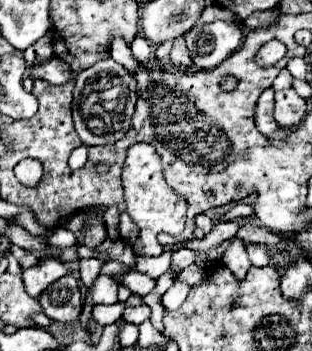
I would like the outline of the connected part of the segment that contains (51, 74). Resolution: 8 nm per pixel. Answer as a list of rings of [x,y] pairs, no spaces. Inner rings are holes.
[[[57,57],[41,63],[41,65],[35,65],[27,71],[27,75],[31,79],[43,79],[43,81],[49,81],[49,83],[65,83],[67,79],[73,77],[69,65],[65,61],[59,61]]]

